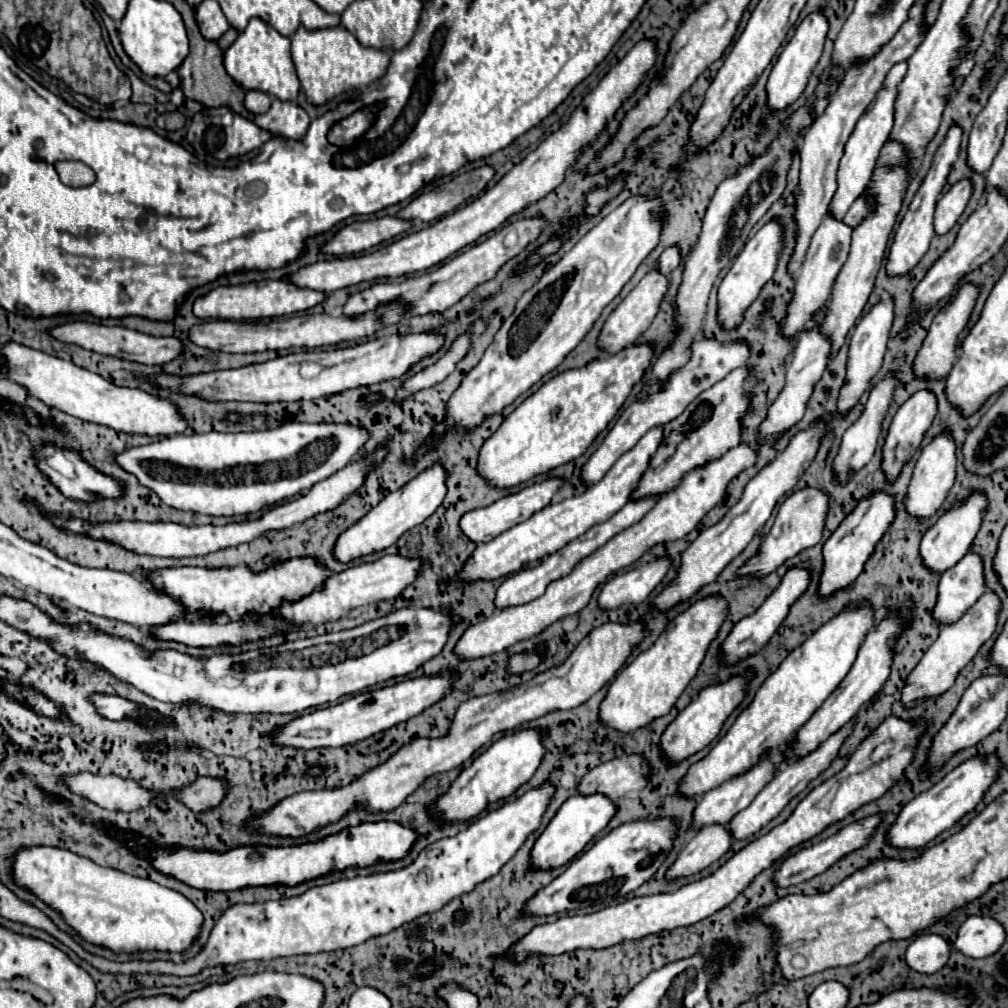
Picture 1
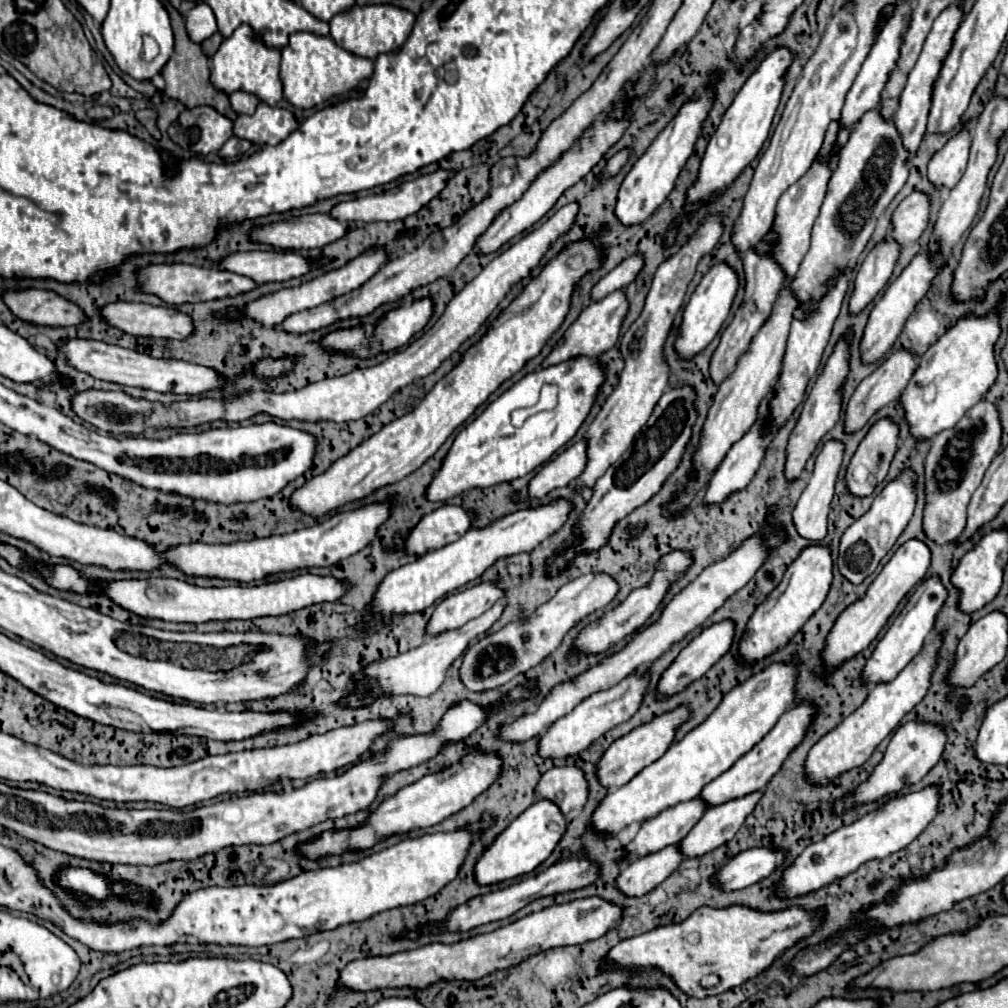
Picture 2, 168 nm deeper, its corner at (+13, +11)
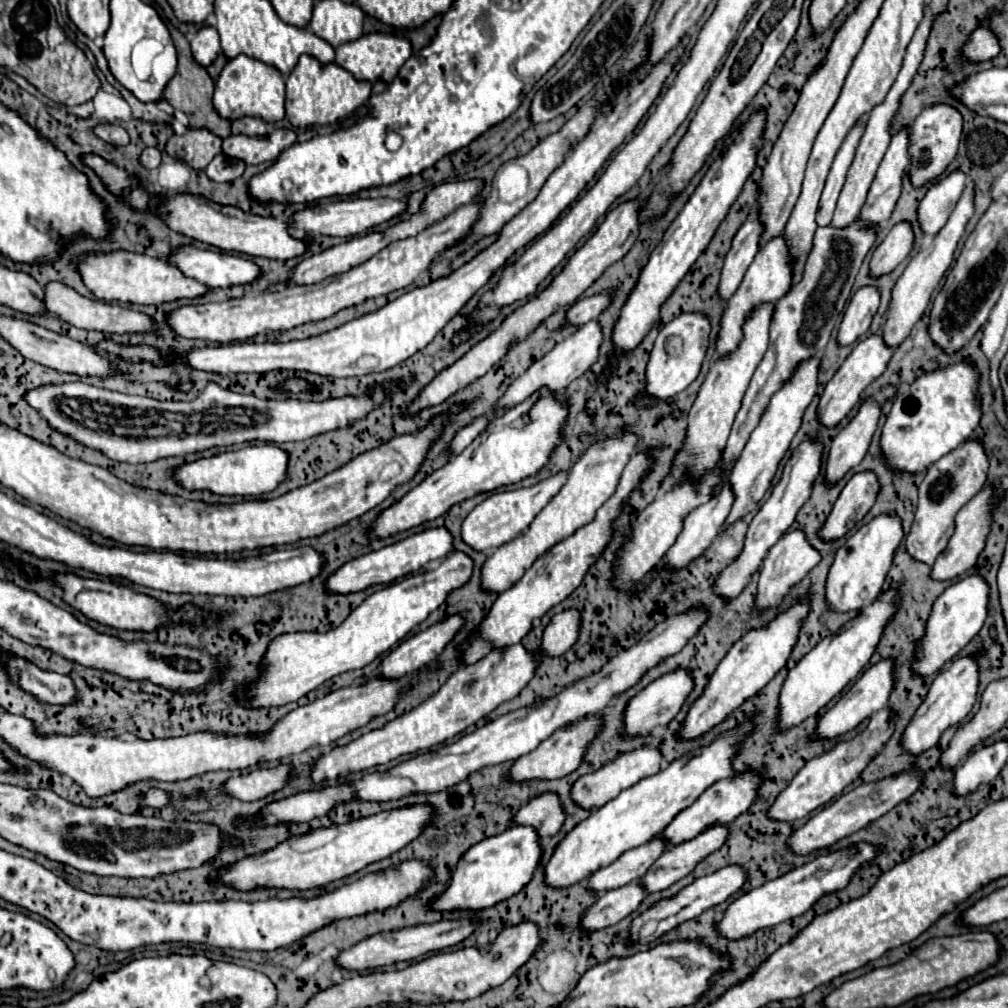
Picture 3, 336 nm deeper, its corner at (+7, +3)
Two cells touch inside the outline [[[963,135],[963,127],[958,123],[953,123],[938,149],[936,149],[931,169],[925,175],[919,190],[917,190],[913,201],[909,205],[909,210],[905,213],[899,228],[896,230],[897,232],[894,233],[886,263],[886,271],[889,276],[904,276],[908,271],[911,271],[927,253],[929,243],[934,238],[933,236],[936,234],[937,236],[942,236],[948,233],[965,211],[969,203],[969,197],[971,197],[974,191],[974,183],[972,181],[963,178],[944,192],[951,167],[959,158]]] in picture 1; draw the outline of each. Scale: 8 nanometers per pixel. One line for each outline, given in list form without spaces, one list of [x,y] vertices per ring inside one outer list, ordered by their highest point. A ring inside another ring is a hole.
[[[953,123],[949,127],[945,138],[940,143],[931,163],[931,169],[925,175],[919,190],[915,193],[913,201],[909,205],[909,210],[905,213],[899,228],[894,233],[891,248],[888,251],[888,260],[886,263],[887,274],[889,276],[904,276],[911,271],[917,263],[923,258],[929,249],[929,243],[936,235],[934,229],[934,216],[936,204],[944,193],[944,187],[947,183],[947,177],[957,158],[959,158],[960,147],[964,129],[958,123]]]
[[[963,178],[941,194],[941,198],[936,204],[934,216],[934,229],[937,236],[945,235],[956,225],[957,220],[965,211],[973,191],[974,183]]]

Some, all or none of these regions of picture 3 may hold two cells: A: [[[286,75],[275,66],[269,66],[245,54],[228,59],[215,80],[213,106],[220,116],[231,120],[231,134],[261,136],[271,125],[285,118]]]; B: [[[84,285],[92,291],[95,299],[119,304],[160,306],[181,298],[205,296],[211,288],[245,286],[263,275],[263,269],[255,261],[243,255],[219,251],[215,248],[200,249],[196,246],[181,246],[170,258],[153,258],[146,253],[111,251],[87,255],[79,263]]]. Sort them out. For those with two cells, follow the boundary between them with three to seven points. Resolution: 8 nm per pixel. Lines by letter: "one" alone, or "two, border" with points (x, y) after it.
A: two, border (231, 121), (240, 115), (254, 115), (261, 117), (271, 124)
B: two, border (165, 260), (173, 263), (184, 274), (198, 279), (210, 288)

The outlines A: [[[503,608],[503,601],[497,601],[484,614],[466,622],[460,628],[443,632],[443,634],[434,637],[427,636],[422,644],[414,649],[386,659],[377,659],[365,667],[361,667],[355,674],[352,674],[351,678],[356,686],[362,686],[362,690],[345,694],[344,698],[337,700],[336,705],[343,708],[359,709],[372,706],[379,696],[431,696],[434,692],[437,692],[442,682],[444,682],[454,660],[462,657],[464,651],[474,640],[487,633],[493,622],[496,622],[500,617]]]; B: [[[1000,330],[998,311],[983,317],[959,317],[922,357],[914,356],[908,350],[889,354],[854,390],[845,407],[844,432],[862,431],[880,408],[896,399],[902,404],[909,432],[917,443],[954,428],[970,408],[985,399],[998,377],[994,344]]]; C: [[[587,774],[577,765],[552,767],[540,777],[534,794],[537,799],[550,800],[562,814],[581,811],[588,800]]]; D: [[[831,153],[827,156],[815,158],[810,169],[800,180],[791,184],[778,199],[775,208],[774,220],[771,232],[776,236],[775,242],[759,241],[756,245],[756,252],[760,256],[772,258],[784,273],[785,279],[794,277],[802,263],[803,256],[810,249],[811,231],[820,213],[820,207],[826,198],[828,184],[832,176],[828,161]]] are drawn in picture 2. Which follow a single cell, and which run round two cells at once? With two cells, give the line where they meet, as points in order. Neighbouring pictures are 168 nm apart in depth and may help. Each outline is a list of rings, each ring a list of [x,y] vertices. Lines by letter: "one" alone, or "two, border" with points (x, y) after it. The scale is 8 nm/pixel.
A: one
B: two, border (919, 357), (913, 374), (897, 398)
C: one
D: one

